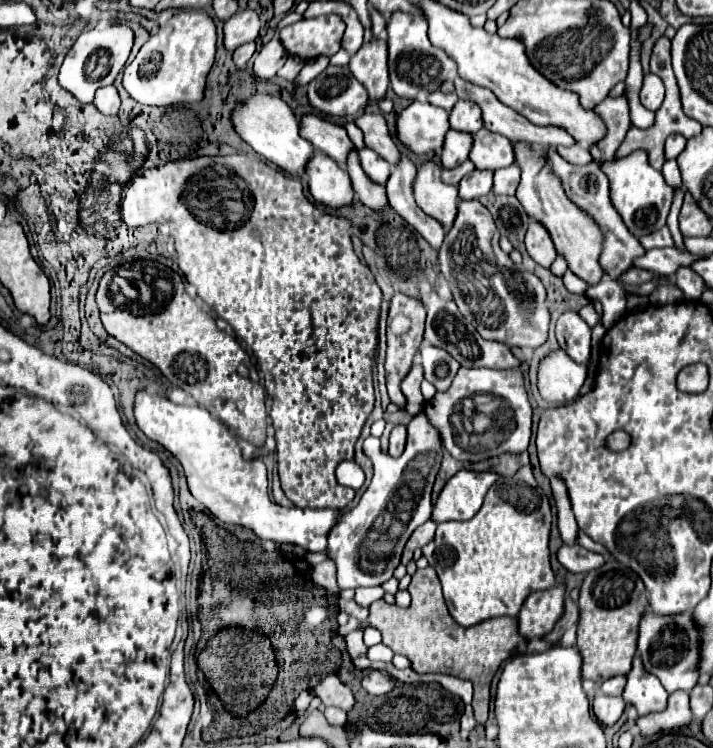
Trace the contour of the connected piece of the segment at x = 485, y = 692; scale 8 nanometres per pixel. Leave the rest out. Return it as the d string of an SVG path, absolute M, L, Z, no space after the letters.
M432 566L424 570L416 570L410 582L410 608L398 608L384 600L378 600L370 606L370 616L364 622L350 618L346 626L340 628L340 634L346 636L352 630L364 630L368 626L376 628L382 634L386 646L390 646L396 654L406 656L412 662L414 672L418 674L450 674L458 678L466 678L474 684L474 714L478 724L484 724L488 718L488 704L490 704L490 682L500 668L500 664L514 656L526 638L518 632L518 618L512 616L498 616L486 622L480 622L472 628L462 628L454 622L448 614L444 604L442 586Z

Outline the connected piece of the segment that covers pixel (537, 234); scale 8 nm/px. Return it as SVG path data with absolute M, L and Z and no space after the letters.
M530 220L524 242L526 242L526 250L534 258L534 262L538 262L544 268L552 266L552 262L556 260L556 250L554 250L554 244L550 242L546 230L542 230L542 226L538 226L538 222Z

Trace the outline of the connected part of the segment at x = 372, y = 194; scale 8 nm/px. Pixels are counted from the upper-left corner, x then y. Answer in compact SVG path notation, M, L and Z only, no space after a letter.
M354 146L348 154L348 160L346 160L346 172L352 180L352 188L358 196L358 200L362 204L366 204L368 208L372 210L384 210L388 206L388 198L386 198L386 188L384 186L378 186L374 184L362 170L360 166L360 160L358 160L358 148Z

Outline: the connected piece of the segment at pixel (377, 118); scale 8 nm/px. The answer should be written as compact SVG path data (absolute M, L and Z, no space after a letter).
M366 112L366 114L358 116L354 122L362 130L366 146L370 146L372 150L376 150L390 164L398 162L398 144L392 140L388 124L386 124L386 120L384 120L382 114Z

